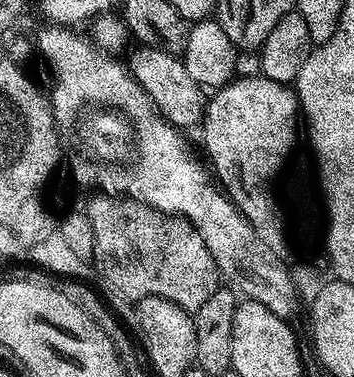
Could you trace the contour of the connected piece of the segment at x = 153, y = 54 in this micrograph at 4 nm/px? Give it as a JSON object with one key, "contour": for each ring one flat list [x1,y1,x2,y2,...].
{"contour":[[160,47,136,48,130,59,127,59,127,67,134,79,149,95,153,106,161,112,169,123,178,129,193,127,205,118,207,108,206,92,192,79,191,73,187,73,184,58,178,57,169,51,162,51]]}

